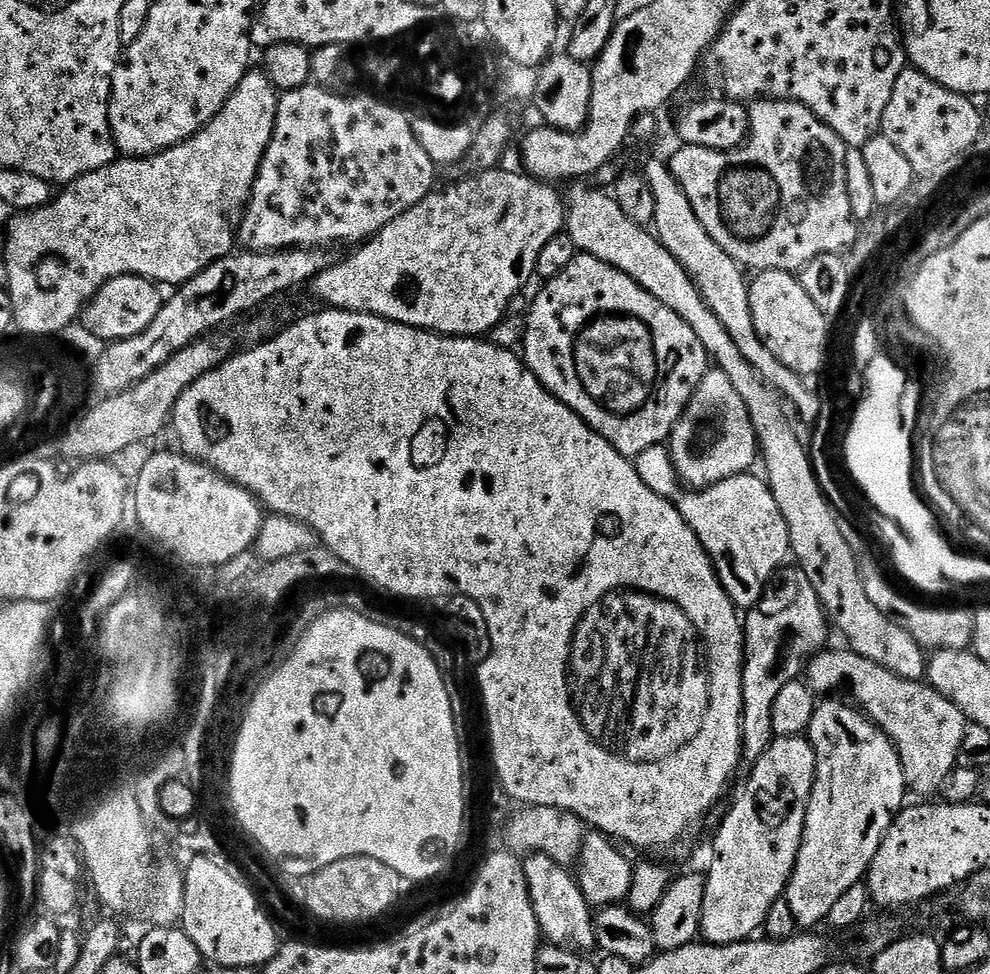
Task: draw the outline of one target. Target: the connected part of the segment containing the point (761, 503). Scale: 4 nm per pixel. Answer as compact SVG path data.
M664 446L642 450L634 463L642 482L672 501L694 534L698 534L726 594L736 603L737 609L754 607L764 597L764 590L772 583L772 577L787 561L784 559L790 556L788 527L767 483L761 477L759 480L753 474L745 474L731 476L709 488L689 490L676 474L671 451Z

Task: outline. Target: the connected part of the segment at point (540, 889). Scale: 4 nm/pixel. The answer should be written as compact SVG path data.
M541 852L529 853L524 860L531 901L541 933L549 943L573 946L582 952L597 947L594 912L582 894L577 877L565 865Z

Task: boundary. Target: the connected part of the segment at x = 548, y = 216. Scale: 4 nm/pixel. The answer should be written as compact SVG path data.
M493 170L491 172L481 172L475 176L460 178L457 184L449 186L445 192L434 190L422 202L418 202L406 214L394 218L382 229L380 233L372 237L371 240L363 241L355 249L353 256L348 256L345 260L337 259L322 274L318 274L310 282L312 296L316 300L321 300L321 305L327 306L332 310L341 312L369 312L371 316L381 316L387 320L396 320L399 324L409 324L415 328L425 328L428 332L438 332L441 336L471 336L473 338L483 337L491 333L492 328L499 320L504 319L508 312L508 303L514 297L521 295L525 291L524 287L528 284L528 279L536 276L536 263L538 254L542 254L542 246L550 242L566 224L566 204L555 192L551 183L543 180L537 180L523 171L520 172L500 172Z

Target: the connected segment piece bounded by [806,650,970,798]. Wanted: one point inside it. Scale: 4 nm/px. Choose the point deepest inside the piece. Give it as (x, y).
(926, 728)

